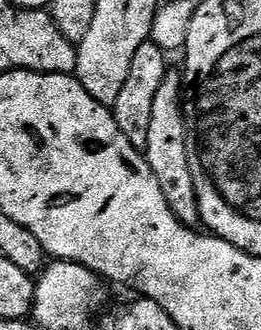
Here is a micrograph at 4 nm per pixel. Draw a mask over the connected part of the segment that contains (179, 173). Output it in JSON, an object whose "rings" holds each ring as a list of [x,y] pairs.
{"rings":[[[168,71],[166,78],[153,98],[153,114],[149,118],[149,135],[141,149],[144,158],[153,170],[153,178],[161,185],[161,194],[169,202],[169,210],[187,228],[198,229],[199,203],[197,186],[193,186],[193,170],[189,170],[189,146],[187,145],[187,120],[183,116],[183,77],[178,71]]]}

